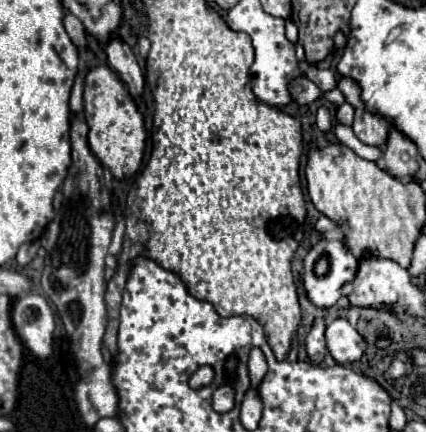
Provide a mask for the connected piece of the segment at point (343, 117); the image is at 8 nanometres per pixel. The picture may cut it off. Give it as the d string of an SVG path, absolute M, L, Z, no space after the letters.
M350 103L340 105L340 109L336 113L336 121L342 123L342 125L352 125L352 121L354 121L354 107Z

